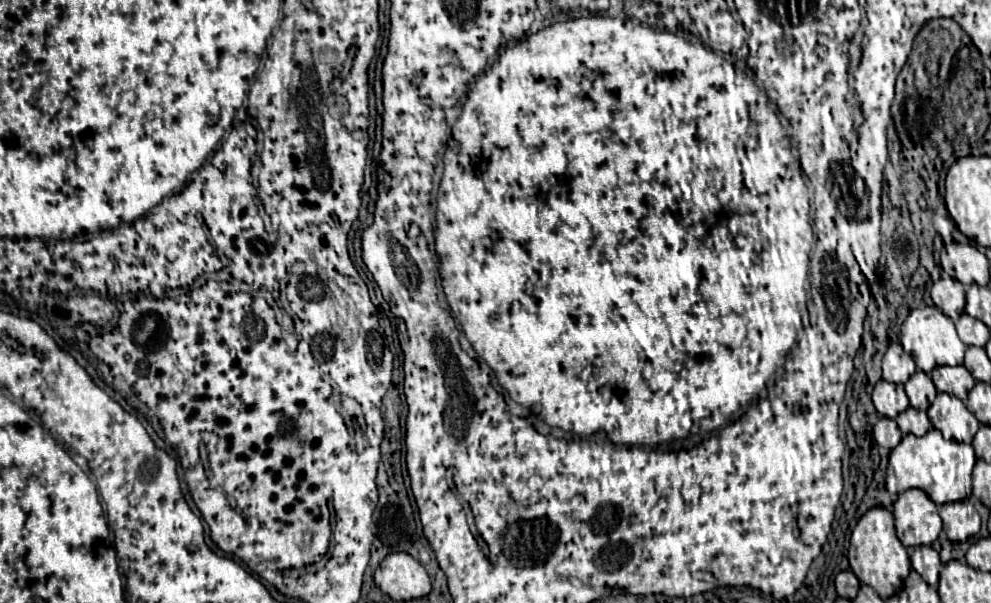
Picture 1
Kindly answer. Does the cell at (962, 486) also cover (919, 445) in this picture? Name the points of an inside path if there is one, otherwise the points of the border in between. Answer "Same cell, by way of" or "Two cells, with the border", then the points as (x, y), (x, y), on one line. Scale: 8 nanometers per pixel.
Same cell, by way of (952, 486), (952, 473), (941, 444)

